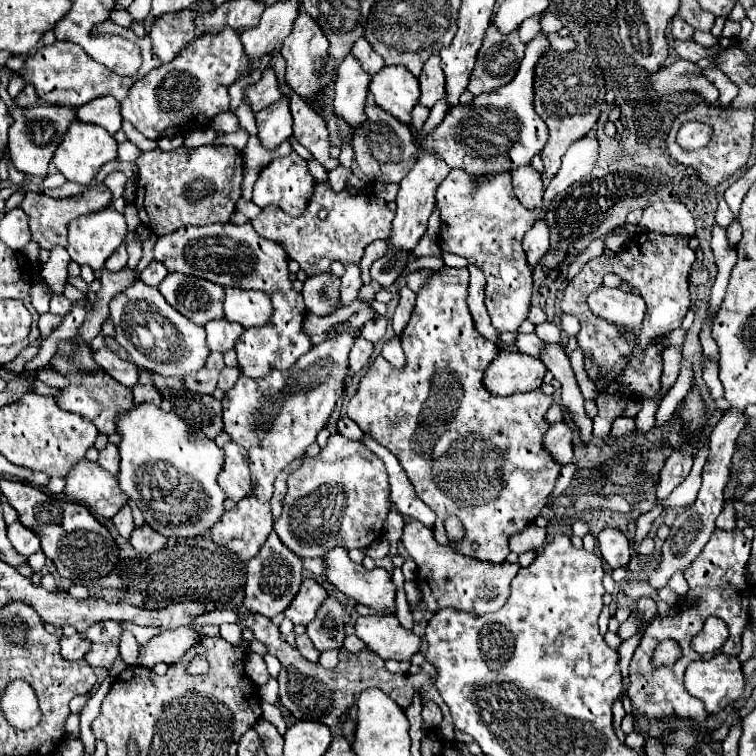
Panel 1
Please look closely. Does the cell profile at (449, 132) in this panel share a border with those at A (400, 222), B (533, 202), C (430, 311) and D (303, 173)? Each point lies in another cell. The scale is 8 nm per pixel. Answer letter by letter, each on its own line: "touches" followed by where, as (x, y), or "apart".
A: touches (437, 156)
B: touches (520, 165)
C: apart
D: apart

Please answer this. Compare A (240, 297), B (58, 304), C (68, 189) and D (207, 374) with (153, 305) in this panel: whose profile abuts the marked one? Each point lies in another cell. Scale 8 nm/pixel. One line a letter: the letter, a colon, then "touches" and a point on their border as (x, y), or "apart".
A: apart
B: apart
C: apart
D: touches (199, 368)

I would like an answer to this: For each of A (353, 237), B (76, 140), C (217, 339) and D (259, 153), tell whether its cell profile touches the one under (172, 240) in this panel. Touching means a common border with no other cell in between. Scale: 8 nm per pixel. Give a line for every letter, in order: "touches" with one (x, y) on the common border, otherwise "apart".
A: touches (270, 240)
B: apart
C: touches (238, 338)
D: apart

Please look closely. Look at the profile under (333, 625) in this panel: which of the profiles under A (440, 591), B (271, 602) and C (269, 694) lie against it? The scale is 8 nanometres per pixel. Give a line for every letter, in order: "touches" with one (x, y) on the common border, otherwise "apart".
A: apart
B: apart
C: apart

